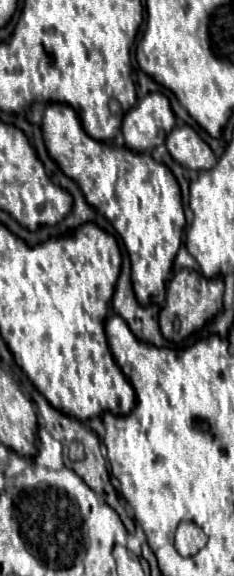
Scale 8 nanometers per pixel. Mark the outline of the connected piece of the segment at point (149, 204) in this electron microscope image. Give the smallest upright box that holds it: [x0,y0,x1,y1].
[42,103,186,307]

